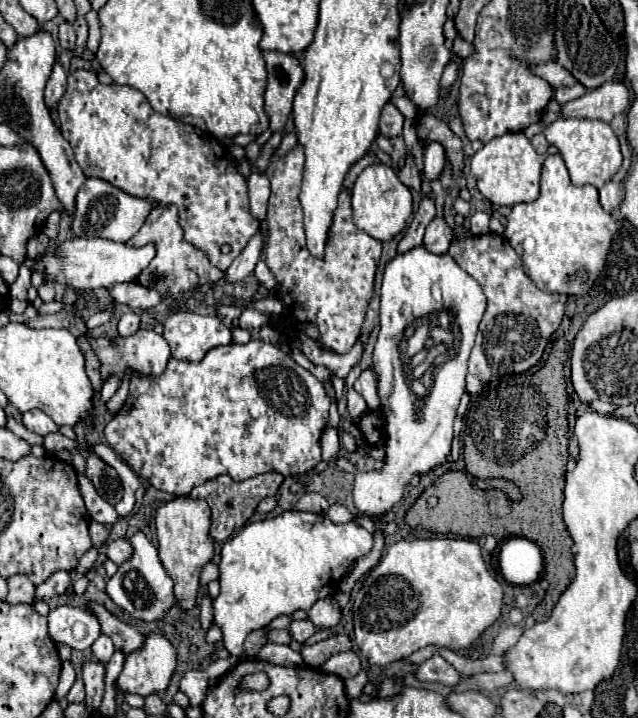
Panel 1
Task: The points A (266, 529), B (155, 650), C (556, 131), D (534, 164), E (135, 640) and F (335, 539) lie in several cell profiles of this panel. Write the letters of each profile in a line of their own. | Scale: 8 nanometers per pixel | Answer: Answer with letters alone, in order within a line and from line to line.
A F
B
C
D
E

